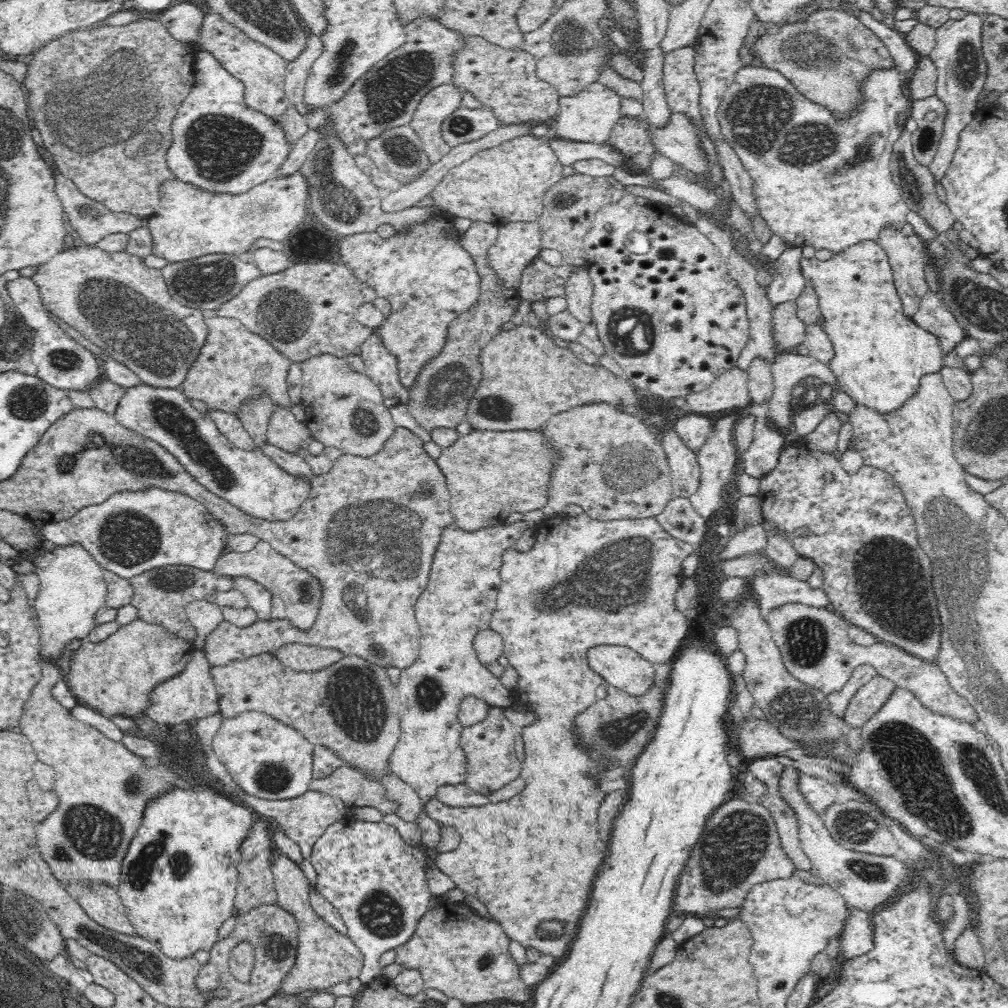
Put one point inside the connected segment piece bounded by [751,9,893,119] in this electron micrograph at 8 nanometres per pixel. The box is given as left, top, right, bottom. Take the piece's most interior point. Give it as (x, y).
(822, 57)

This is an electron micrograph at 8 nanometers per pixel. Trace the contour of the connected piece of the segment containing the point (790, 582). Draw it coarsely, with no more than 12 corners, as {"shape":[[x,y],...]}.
{"shape":[[788,573],[754,574],[763,615],[784,603],[825,609],[824,589]]}

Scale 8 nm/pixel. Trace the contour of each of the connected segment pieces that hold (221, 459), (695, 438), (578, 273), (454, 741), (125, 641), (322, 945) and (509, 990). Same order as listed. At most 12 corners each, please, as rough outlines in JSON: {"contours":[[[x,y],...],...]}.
{"contours":[[[180,386],[125,389],[116,421],[209,493],[287,521],[311,482],[238,449]],[[691,413],[673,428],[687,448],[697,453],[713,426],[704,415]],[[574,267],[565,284],[567,310],[592,323],[593,282]],[[444,528],[397,685],[389,773],[423,805],[466,780],[458,711],[512,690],[473,640],[527,528]],[[141,617],[84,640],[66,682],[104,716],[146,715],[193,643]],[[277,846],[277,904],[296,918],[276,994],[359,978],[364,955],[310,905],[308,877]],[[430,905],[395,964],[464,1005],[528,1002],[497,920]]]}

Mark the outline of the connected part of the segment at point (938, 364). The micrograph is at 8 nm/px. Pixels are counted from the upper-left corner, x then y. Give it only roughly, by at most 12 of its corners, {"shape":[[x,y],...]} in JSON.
{"shape":[[864,240],[800,268],[819,296],[835,391],[880,414],[940,371]]}

